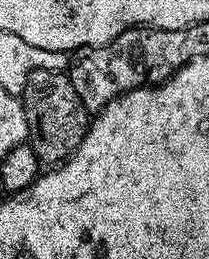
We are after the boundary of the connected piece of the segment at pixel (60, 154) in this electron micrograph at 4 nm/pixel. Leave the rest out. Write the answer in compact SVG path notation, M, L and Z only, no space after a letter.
M35 71L30 73L22 92L28 137L34 153L44 165L63 163L76 152L88 132L90 114L68 77L62 71Z

